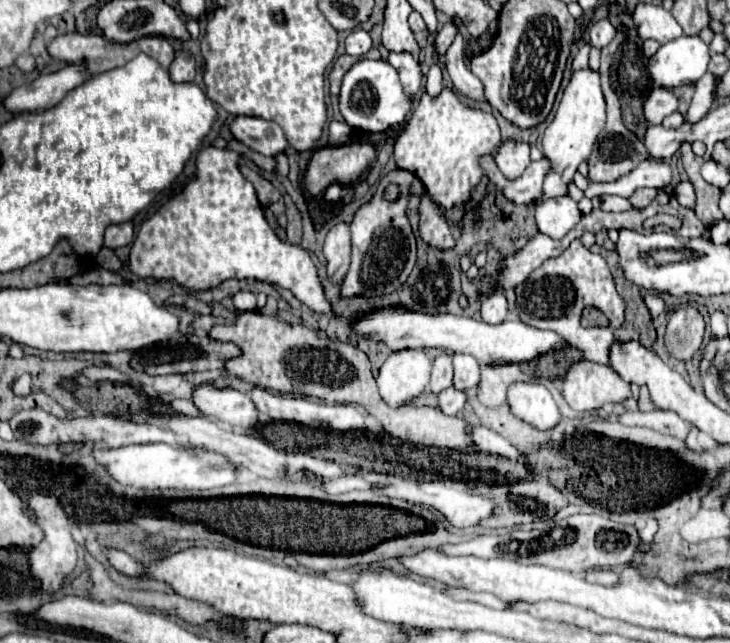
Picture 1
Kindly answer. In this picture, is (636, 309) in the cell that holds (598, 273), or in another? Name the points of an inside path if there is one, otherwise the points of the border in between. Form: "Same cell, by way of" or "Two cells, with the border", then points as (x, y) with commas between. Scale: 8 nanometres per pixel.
Two cells, with the border (590, 250), (600, 254), (607, 261), (616, 284), (617, 292), (626, 302), (625, 321), (614, 333), (615, 341)

